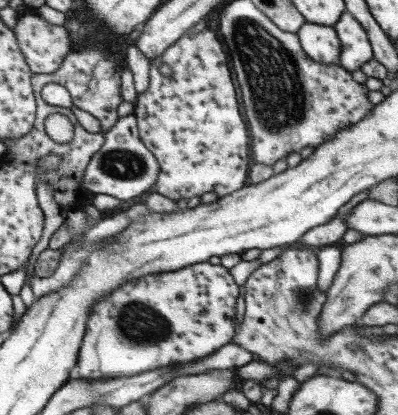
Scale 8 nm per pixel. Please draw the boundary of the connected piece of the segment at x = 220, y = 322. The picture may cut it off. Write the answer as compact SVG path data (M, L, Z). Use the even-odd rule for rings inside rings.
M209 262L184 267L184 269L178 271L154 273L154 275L140 277L140 279L130 281L130 283L124 283L122 287L118 287L114 293L110 293L108 297L100 299L100 301L97 301L96 305L92 307L90 319L88 319L88 331L86 337L84 337L83 346L79 353L79 363L77 364L81 379L100 382L104 379L132 377L158 368L167 368L168 366L195 362L196 360L210 356L215 351L218 351L220 347L224 347L226 343L231 343L232 341L232 333L234 333L234 327L236 327L236 319L234 319L236 295L238 295L238 287L236 287L236 283L232 281L232 273L221 264L212 265L212 263Z

